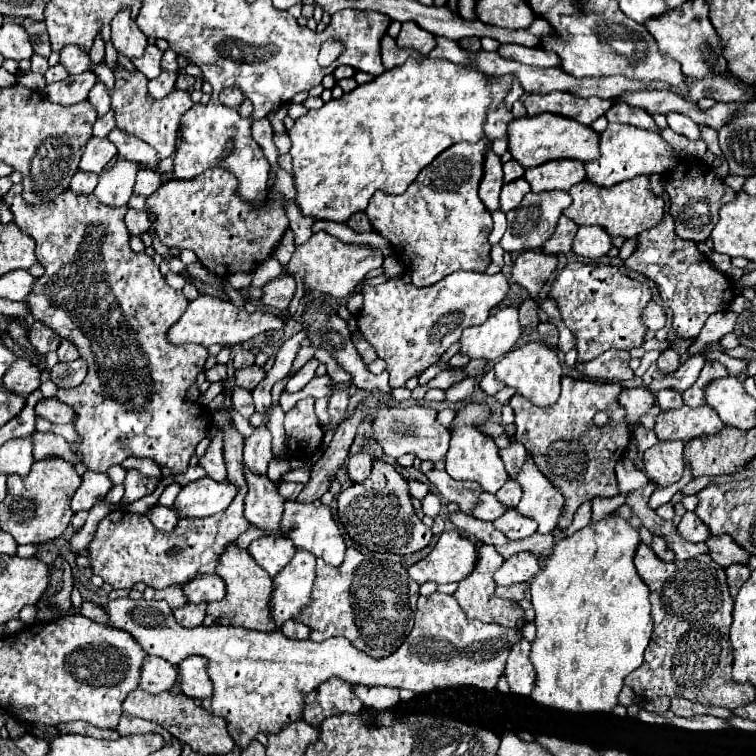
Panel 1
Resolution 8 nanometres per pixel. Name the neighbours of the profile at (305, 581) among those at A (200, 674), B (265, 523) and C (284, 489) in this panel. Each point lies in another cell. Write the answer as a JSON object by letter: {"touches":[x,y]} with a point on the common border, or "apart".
{"A":"apart","B":"apart","C":"apart"}

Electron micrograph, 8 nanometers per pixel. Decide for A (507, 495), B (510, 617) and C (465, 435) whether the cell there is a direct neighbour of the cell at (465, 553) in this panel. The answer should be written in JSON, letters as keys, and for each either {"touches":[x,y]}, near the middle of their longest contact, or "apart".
{"A":"apart","B":{"touches":[473,565]},"C":"apart"}

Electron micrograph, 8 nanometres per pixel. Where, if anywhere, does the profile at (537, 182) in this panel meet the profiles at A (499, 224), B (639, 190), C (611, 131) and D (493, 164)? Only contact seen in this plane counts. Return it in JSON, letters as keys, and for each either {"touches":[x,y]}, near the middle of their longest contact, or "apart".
{"A":"apart","B":{"touches":[575,184]},"C":{"touches":[585,171]},"D":"apart"}

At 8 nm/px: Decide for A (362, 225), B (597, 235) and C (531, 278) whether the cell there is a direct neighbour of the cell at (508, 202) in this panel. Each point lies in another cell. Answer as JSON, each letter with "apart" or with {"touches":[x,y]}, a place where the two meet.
{"A":"apart","B":"apart","C":"apart"}

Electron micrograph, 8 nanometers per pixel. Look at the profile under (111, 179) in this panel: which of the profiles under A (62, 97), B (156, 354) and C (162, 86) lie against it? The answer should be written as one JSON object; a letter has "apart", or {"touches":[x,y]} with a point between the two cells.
{"A":"apart","B":{"touches":[106,204]},"C":"apart"}

